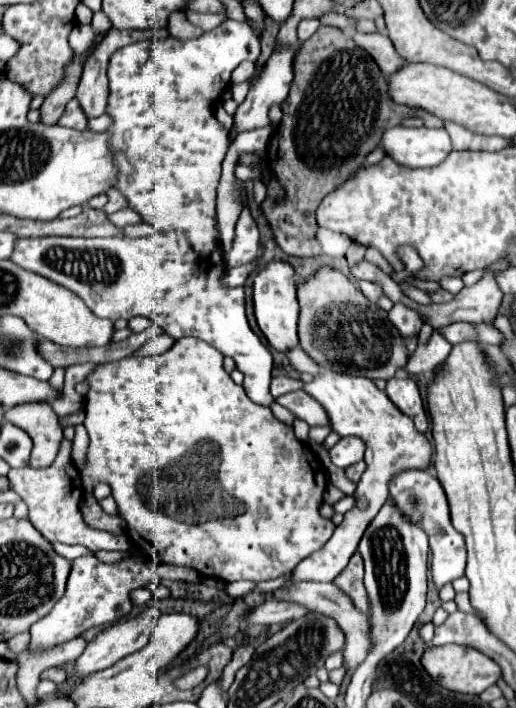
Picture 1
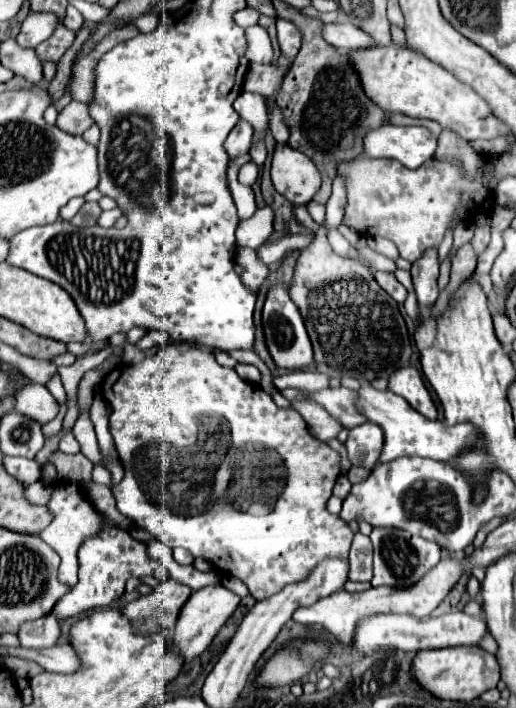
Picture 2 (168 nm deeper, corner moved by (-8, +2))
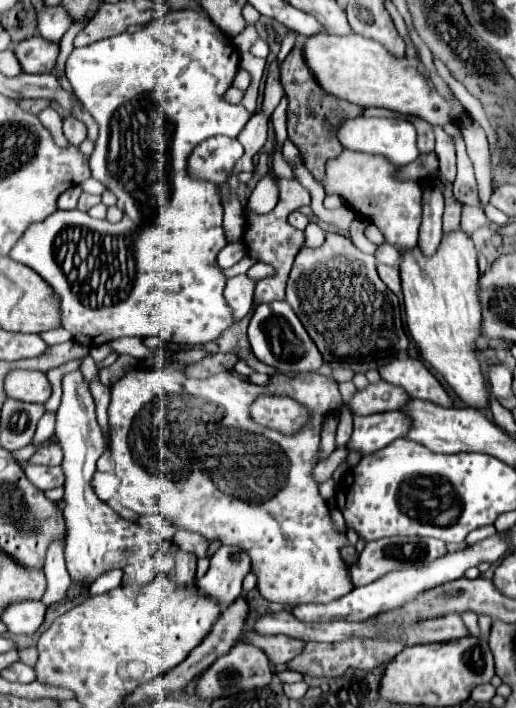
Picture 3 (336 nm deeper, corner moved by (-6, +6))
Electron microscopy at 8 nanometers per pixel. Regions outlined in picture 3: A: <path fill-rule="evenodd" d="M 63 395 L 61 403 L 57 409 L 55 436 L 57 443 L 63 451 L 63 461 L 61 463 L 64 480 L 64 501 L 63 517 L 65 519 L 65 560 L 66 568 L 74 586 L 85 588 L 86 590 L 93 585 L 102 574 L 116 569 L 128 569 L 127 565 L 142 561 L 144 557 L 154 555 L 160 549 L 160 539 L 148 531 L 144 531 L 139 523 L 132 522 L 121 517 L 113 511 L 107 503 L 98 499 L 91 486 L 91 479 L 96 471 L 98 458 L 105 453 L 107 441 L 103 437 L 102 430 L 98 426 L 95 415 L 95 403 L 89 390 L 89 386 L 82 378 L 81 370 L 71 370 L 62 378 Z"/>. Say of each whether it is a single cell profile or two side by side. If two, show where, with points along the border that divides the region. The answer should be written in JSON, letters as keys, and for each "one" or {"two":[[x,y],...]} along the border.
{"A":"one"}

